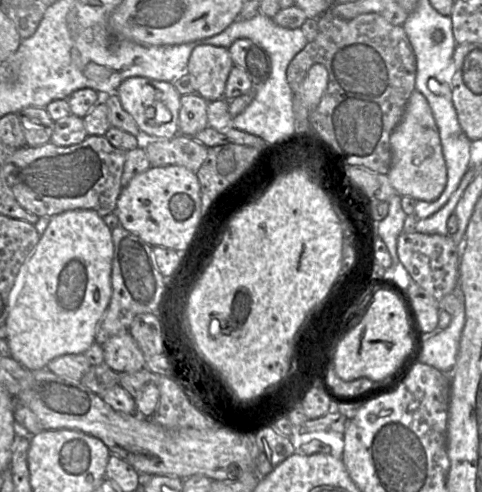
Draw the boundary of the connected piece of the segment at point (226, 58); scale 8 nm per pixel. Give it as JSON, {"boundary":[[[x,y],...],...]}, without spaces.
{"boundary":[[[214,45],[196,46],[187,65],[194,93],[207,102],[223,98],[226,81],[233,65],[227,48]]]}

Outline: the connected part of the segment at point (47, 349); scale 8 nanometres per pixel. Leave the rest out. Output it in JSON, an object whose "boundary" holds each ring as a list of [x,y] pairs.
{"boundary":[[[68,210],[50,217],[49,224],[44,233],[40,235],[37,245],[26,261],[21,265],[12,288],[12,308],[8,313],[4,325],[7,332],[5,340],[10,351],[10,356],[13,359],[15,359],[24,368],[34,371],[45,368],[52,359],[58,356],[65,354],[84,354],[84,352],[95,342],[97,328],[111,298],[111,267],[113,251],[114,247],[111,229],[105,224],[103,218],[94,210]]]}

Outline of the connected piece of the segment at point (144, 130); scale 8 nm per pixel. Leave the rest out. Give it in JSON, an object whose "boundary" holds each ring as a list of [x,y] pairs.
{"boundary":[[[133,76],[120,83],[116,94],[123,109],[137,124],[143,141],[144,139],[171,139],[179,134],[178,116],[181,95],[173,83]]]}

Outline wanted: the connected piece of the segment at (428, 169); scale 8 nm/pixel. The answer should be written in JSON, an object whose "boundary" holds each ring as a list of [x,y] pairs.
{"boundary":[[[414,90],[406,104],[399,124],[390,135],[391,164],[388,179],[400,196],[433,202],[444,191],[447,170],[442,152],[439,130],[426,97]]]}

